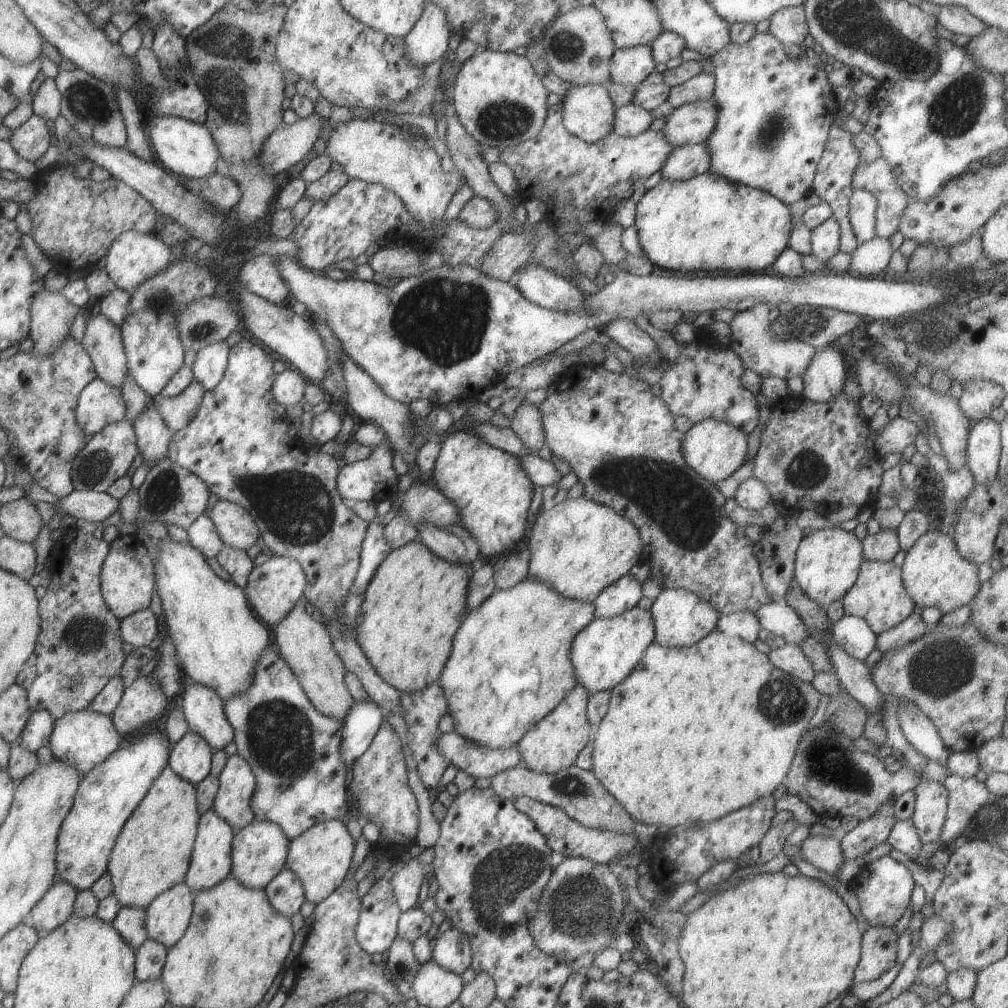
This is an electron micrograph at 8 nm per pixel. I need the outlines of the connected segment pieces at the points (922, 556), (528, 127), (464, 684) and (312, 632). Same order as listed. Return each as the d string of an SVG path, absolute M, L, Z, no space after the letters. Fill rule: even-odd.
M930 529L918 538L918 542L906 553L901 569L904 586L914 604L922 609L936 606L942 615L970 604L982 583L978 565L962 558L953 537L938 530Z
M486 49L467 58L460 66L451 90L454 108L462 126L481 146L490 146L502 151L522 144L534 138L536 134L540 134L548 116L549 107L546 97L549 92L544 88L542 77L534 70L526 55L517 55L513 51L500 52Z
M530 576L512 588L497 589L463 619L453 640L452 654L436 682L444 690L448 714L454 719L454 732L490 750L520 744L524 734L546 718L577 685L570 662L572 642L594 619L594 603L570 600L546 582Z
M301 599L294 610L276 625L272 636L273 645L288 663L292 672L298 677L304 692L308 695L314 708L334 720L344 722L348 710L357 700L353 698L346 686L347 668L334 650L328 628L323 621L309 608L308 603Z

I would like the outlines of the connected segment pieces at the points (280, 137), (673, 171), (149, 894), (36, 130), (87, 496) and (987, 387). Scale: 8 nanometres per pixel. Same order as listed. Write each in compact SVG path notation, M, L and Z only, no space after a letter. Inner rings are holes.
M314 113L292 124L282 123L264 142L260 164L268 174L287 172L301 160L305 160L319 137L324 120Z
M706 143L687 144L676 147L664 166L660 168L662 179L685 181L692 177L708 173L710 168L710 152Z
M169 765L152 783L150 790L136 806L132 816L124 823L107 866L112 879L113 893L122 908L142 908L146 910L156 896L185 882L190 868L192 849L197 837L198 823L201 815L198 812L197 788L195 784L180 778Z
M32 115L8 138L20 158L34 163L50 148L50 128L40 116Z
M76 490L64 498L58 498L58 508L64 510L71 520L84 519L94 524L101 524L116 511L120 510L120 503L108 493L95 490Z
M968 380L959 399L962 412L971 420L990 419L991 412L1004 400L1004 388L992 380Z

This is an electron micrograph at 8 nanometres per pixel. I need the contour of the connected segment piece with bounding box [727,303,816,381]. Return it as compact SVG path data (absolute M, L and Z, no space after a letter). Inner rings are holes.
M766 303L742 312L738 311L732 324L729 324L732 335L727 345L740 356L746 369L756 372L762 378L778 377L787 381L794 376L804 376L814 358L816 348L801 341L778 340L776 334L770 330L770 324L778 314L781 314L778 305Z

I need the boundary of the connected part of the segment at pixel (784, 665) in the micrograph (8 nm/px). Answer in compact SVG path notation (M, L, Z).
M786 644L780 648L774 648L768 658L776 668L799 678L802 682L814 680L815 668L808 662L800 645Z

